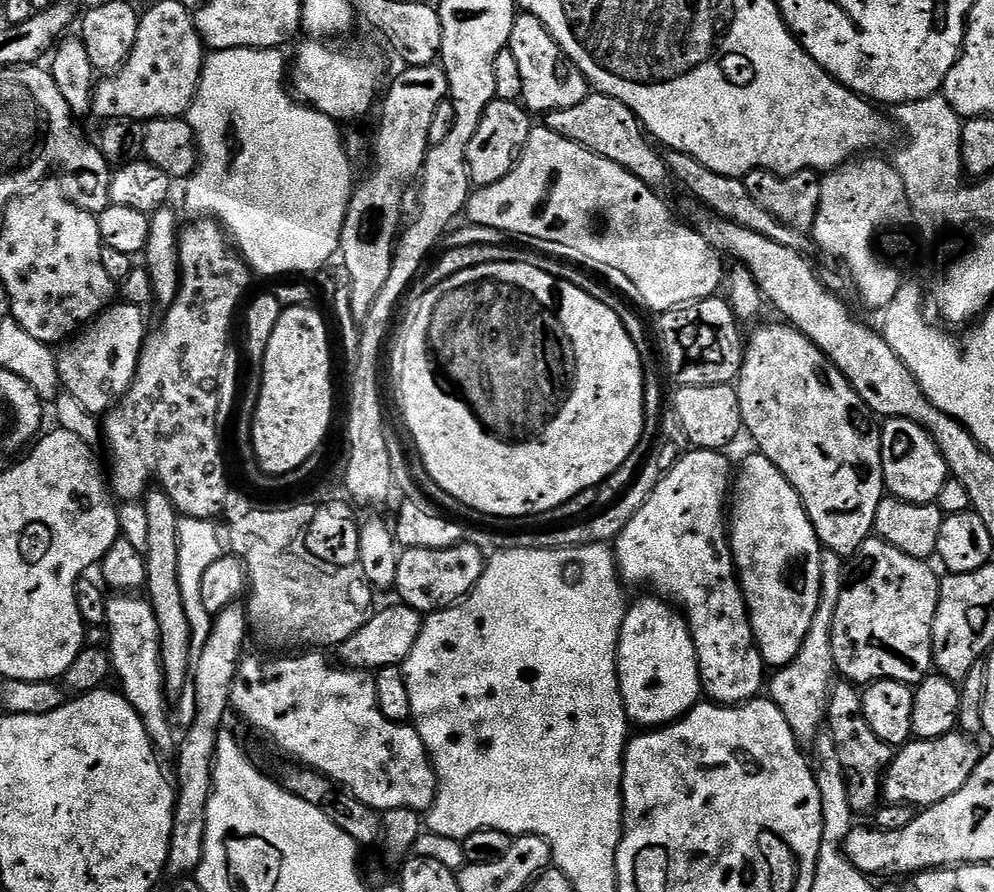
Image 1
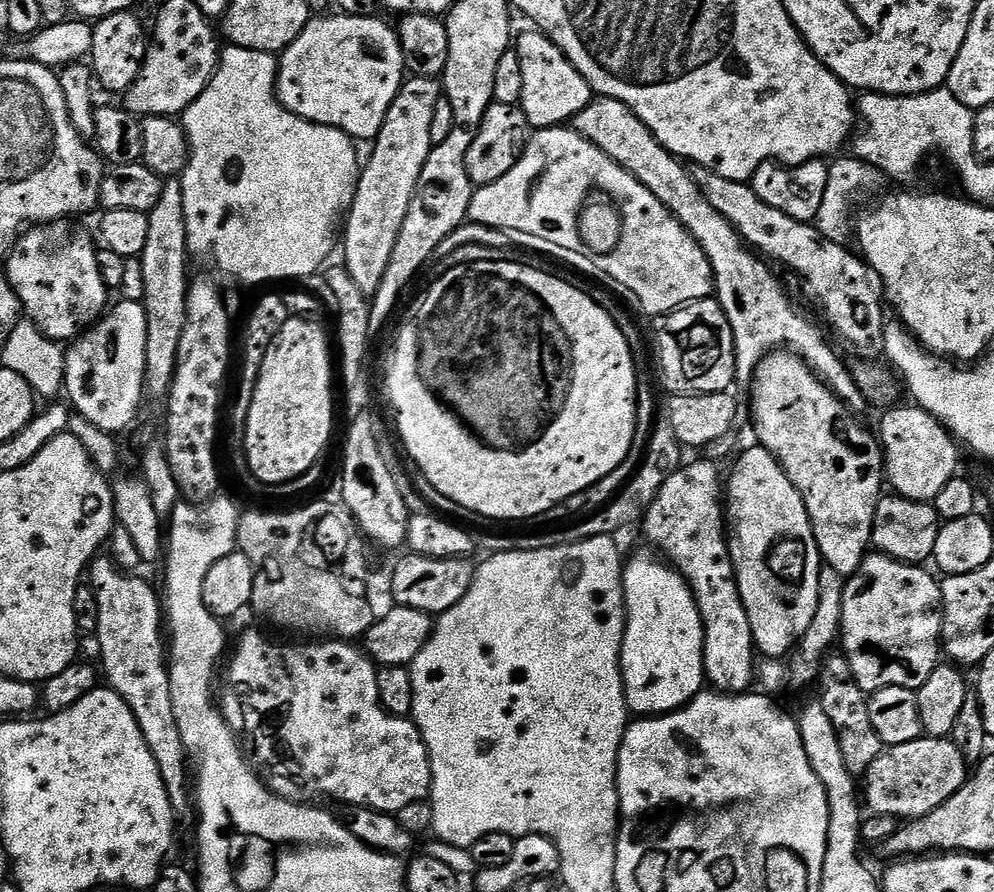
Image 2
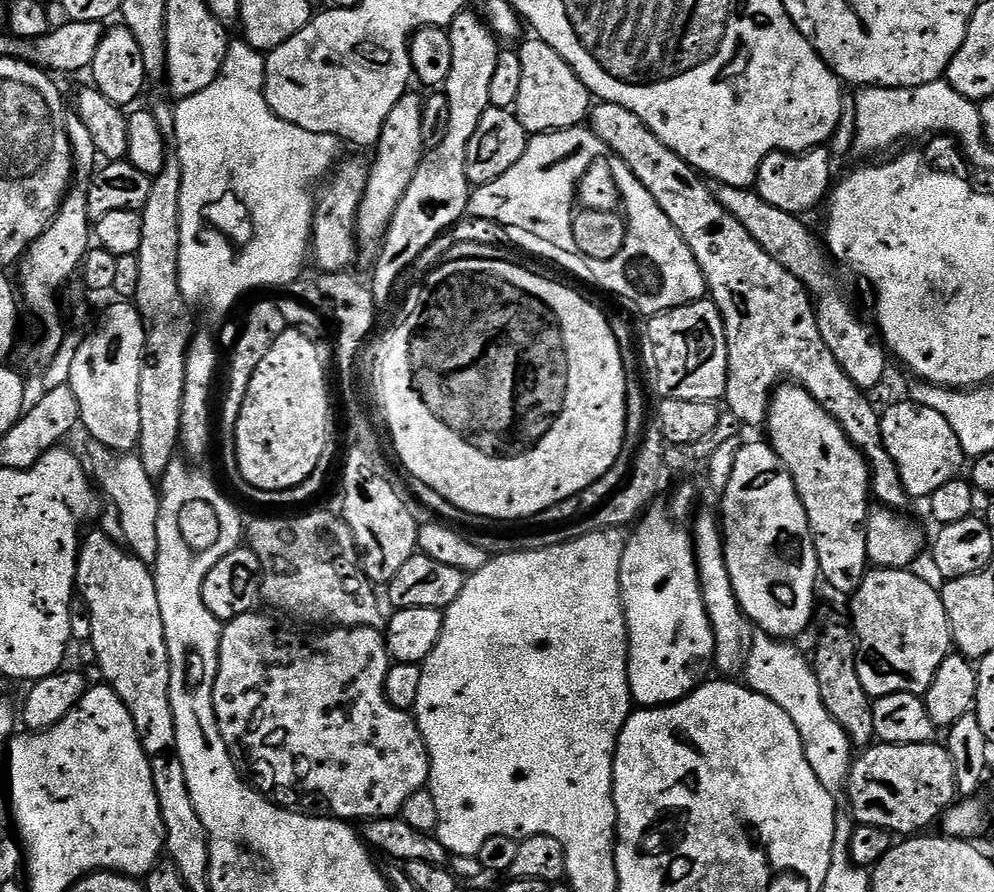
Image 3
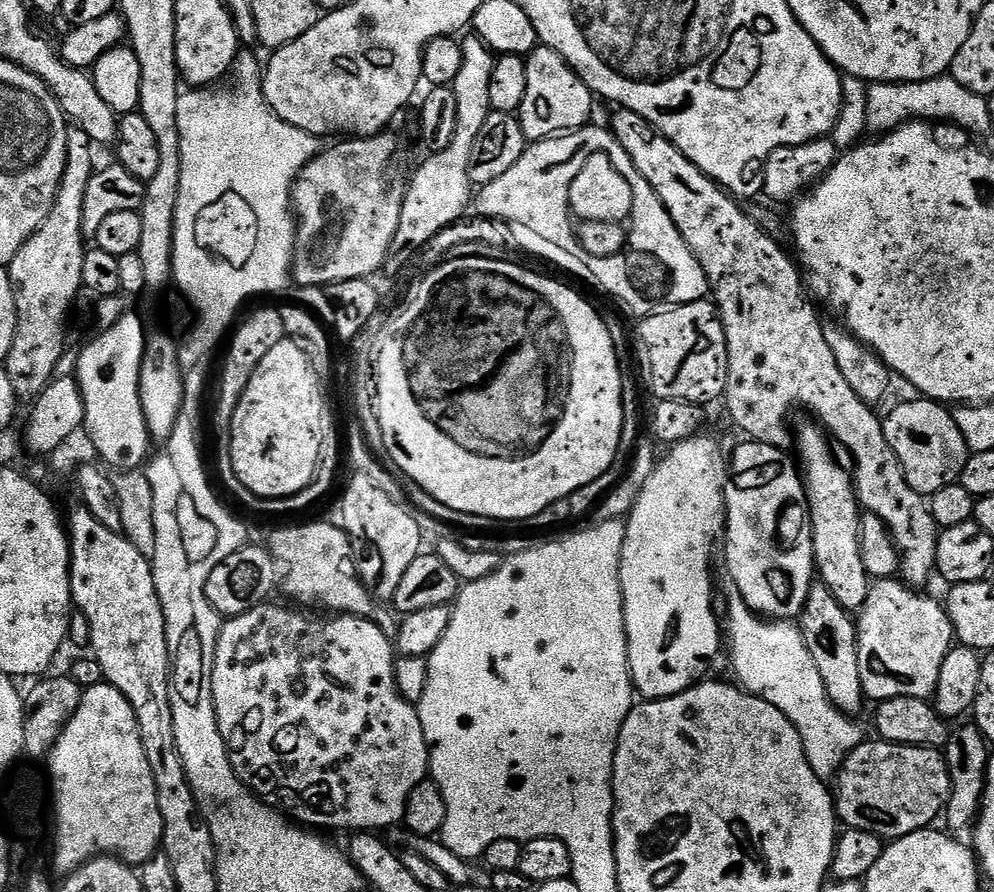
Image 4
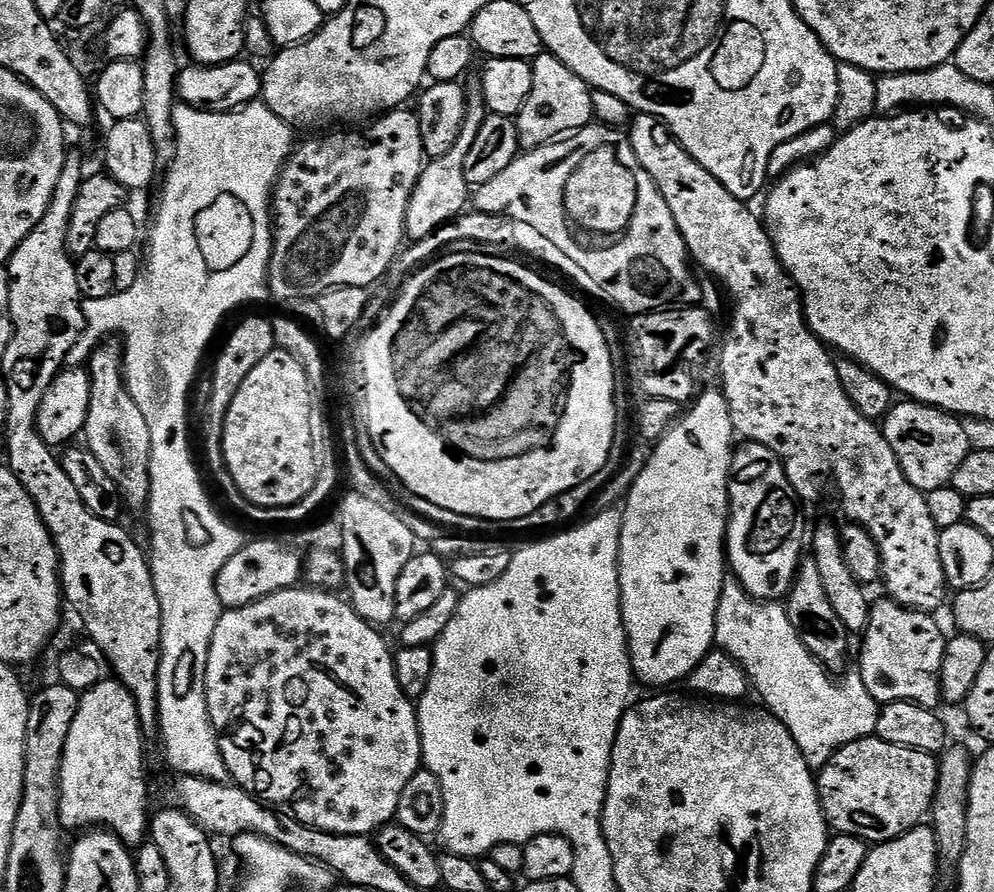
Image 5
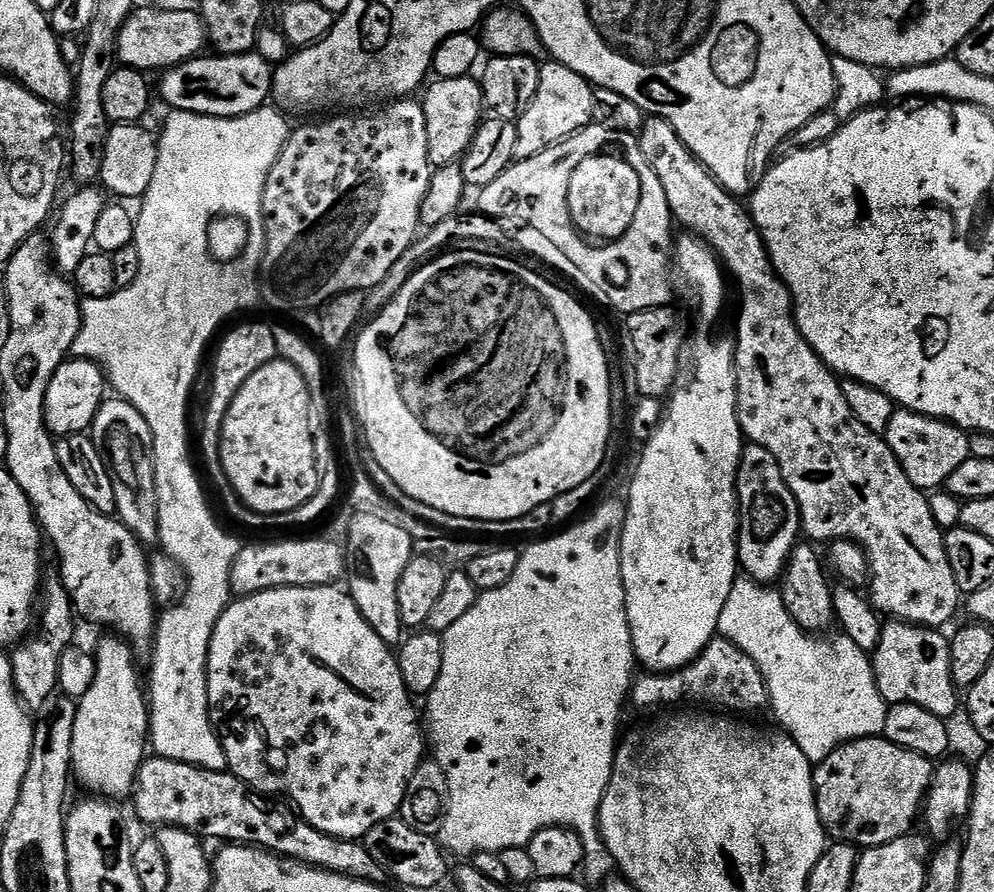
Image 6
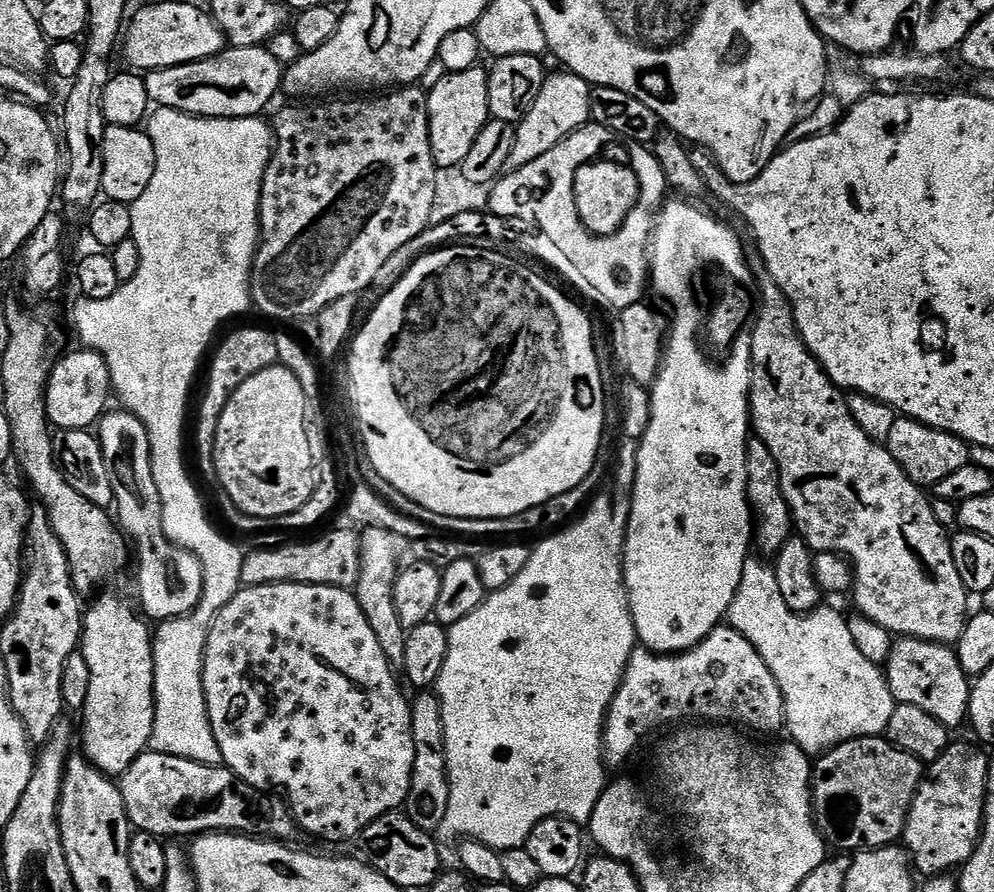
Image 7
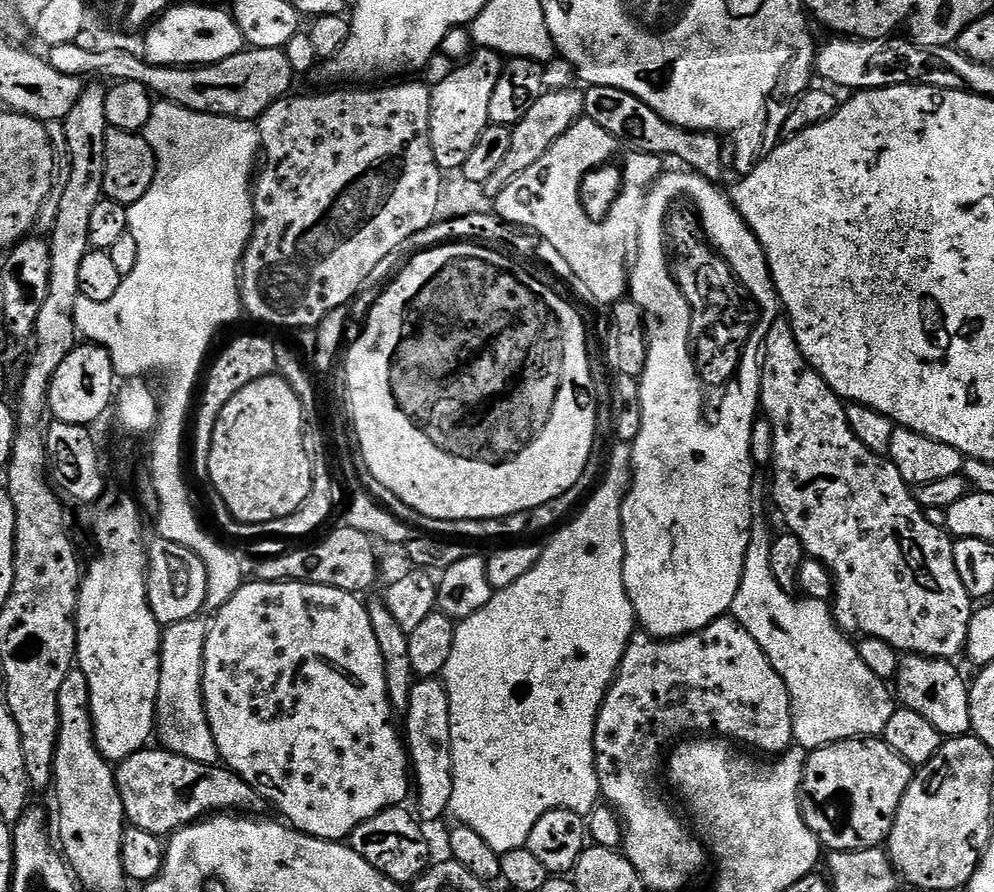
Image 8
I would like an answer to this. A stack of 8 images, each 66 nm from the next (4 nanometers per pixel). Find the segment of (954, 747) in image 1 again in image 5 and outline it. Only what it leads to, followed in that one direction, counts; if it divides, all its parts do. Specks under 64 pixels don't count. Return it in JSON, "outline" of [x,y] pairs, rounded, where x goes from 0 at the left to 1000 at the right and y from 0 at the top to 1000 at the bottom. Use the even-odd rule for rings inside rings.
{"outline":[[[882,824],[873,825],[869,830],[847,836],[847,841],[840,843],[824,862],[825,900],[829,902],[829,916],[844,936],[861,937],[877,948],[890,946],[892,942],[903,939],[918,928],[927,927],[929,919],[926,918],[929,915],[931,918],[938,909],[945,872],[946,859],[939,844],[899,836]]]}

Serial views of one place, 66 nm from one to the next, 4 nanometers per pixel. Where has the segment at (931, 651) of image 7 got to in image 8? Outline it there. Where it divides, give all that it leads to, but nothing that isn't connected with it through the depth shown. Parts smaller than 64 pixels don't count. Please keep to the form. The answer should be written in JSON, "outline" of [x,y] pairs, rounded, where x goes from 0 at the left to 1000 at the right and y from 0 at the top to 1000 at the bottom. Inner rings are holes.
{"outline":[[[913,733],[906,739],[899,763],[899,776],[904,788],[920,796],[920,800],[928,800],[928,805],[932,805],[932,809],[936,809],[936,814],[940,814],[940,818],[944,818],[950,827],[973,825],[978,821],[974,786],[976,767],[973,761],[970,763],[969,756],[960,746],[958,740]]]}

